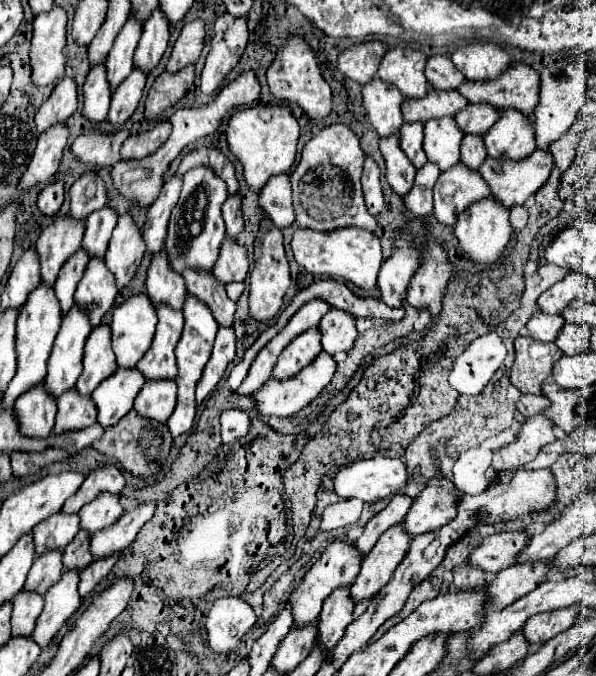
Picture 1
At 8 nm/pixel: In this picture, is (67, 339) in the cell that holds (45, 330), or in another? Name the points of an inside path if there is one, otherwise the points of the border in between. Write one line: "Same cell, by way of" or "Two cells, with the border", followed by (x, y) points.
Two cells, with the border (44, 383), (47, 376), (47, 363), (50, 359), (56, 336), (60, 331), (63, 317)

